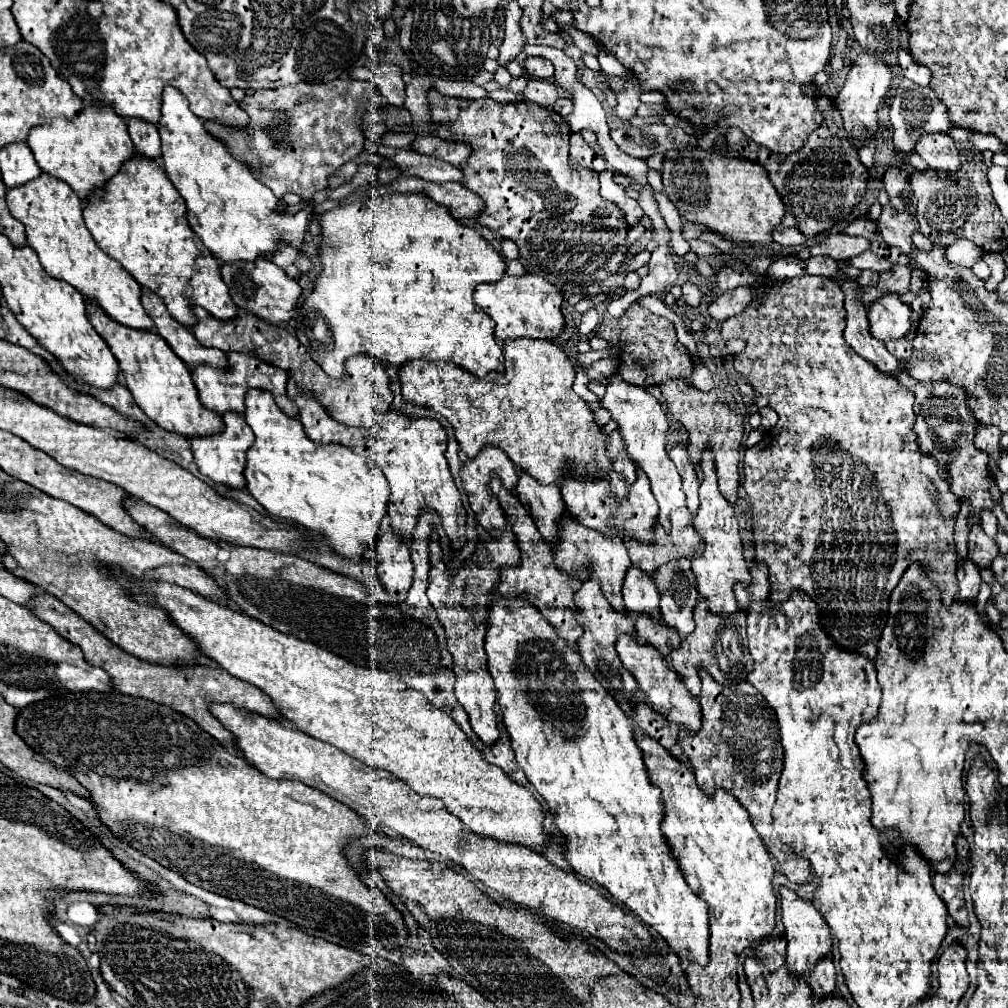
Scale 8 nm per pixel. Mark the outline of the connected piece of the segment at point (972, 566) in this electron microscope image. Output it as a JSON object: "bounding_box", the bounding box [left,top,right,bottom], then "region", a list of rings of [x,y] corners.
{"bounding_box":[956,557,982,601],"region":[[[966,557],[964,561],[960,561],[956,577],[958,577],[958,581],[960,581],[958,599],[962,599],[962,601],[968,601],[970,597],[976,599],[978,589],[980,589],[980,581],[982,581],[982,579],[980,579],[980,569],[978,569],[978,565]]]}

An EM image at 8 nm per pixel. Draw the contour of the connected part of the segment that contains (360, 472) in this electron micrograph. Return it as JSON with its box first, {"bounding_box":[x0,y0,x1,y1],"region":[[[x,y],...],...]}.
{"bounding_box":[246,389,388,561],"region":[[[250,389],[246,393],[246,423],[252,427],[256,441],[246,451],[246,489],[256,497],[256,501],[278,519],[288,519],[294,523],[300,523],[308,527],[310,531],[322,533],[328,537],[328,543],[342,553],[344,557],[350,557],[354,561],[360,561],[364,555],[362,543],[374,545],[378,539],[378,527],[382,517],[386,515],[388,507],[388,481],[380,473],[378,465],[370,465],[366,457],[354,453],[350,447],[344,447],[340,443],[314,443],[302,423],[278,409],[274,403],[274,397],[270,391],[264,389]]]}

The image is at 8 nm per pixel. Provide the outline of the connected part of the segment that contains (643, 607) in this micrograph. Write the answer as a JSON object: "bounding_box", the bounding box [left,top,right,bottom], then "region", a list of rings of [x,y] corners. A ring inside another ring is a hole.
{"bounding_box":[622,567,660,617],"region":[[[630,567],[624,575],[624,585],[622,585],[622,597],[624,605],[632,613],[650,613],[658,617],[658,601],[660,593],[654,585],[654,581],[642,573],[638,567]]]}

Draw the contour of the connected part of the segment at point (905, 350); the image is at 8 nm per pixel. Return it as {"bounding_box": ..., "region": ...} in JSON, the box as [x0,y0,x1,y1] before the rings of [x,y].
{"bounding_box":[886,337,912,361],"region":[[[900,337],[900,339],[894,339],[894,341],[886,341],[886,347],[888,347],[890,353],[892,353],[894,357],[898,357],[900,361],[912,355],[912,343],[910,343],[906,337]]]}

